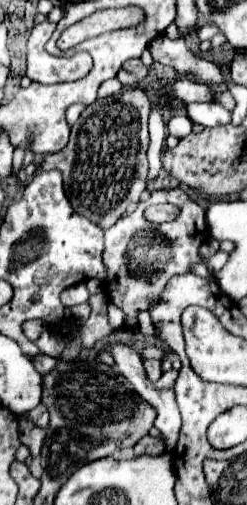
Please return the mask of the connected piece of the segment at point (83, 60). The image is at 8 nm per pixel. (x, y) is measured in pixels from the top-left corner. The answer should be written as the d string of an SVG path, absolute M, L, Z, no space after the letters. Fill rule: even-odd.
M40 23L34 25L28 45L26 45L26 61L28 61L28 71L26 75L32 81L40 81L40 83L62 83L62 81L76 81L82 79L90 67L92 67L92 59L90 55L72 55L72 57L54 57L50 55L44 45L50 39L50 35L54 33L56 25L54 23Z

